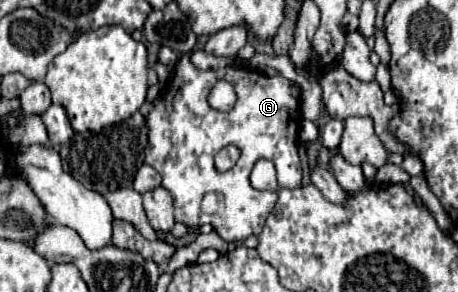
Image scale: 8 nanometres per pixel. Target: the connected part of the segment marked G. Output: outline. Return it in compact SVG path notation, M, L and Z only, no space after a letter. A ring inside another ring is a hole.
M182 55L166 95L148 115L150 131L146 149L146 163L162 175L162 187L174 197L176 221L182 221L190 229L210 223L224 241L244 241L250 235L262 233L266 219L278 201L278 193L254 189L250 185L250 173L256 161L268 159L276 167L278 189L300 187L302 167L296 147L302 121L298 115L300 95L300 85L282 75L268 77L258 69L248 67L202 71L188 55ZM220 79L228 81L238 97L234 107L226 113L208 105L208 95ZM226 145L236 145L240 149L240 159L230 171L216 173L214 155ZM208 193L218 197L216 209L210 213L202 209L202 201Z

